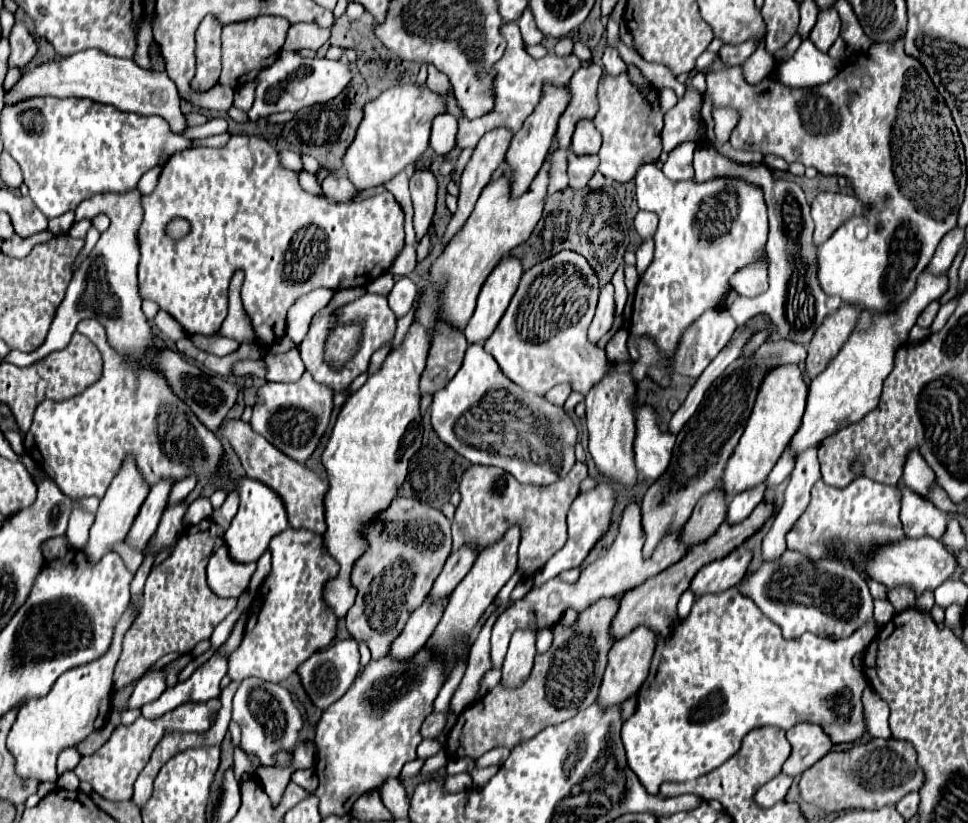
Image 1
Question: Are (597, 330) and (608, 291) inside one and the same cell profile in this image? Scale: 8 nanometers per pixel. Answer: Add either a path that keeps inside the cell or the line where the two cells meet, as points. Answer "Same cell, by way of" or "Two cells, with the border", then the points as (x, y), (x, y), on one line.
Same cell, by way of (596, 327)

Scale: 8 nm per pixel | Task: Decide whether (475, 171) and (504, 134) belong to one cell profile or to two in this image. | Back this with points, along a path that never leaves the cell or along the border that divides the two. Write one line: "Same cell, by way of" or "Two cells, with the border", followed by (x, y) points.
Same cell, by way of (490, 138)

